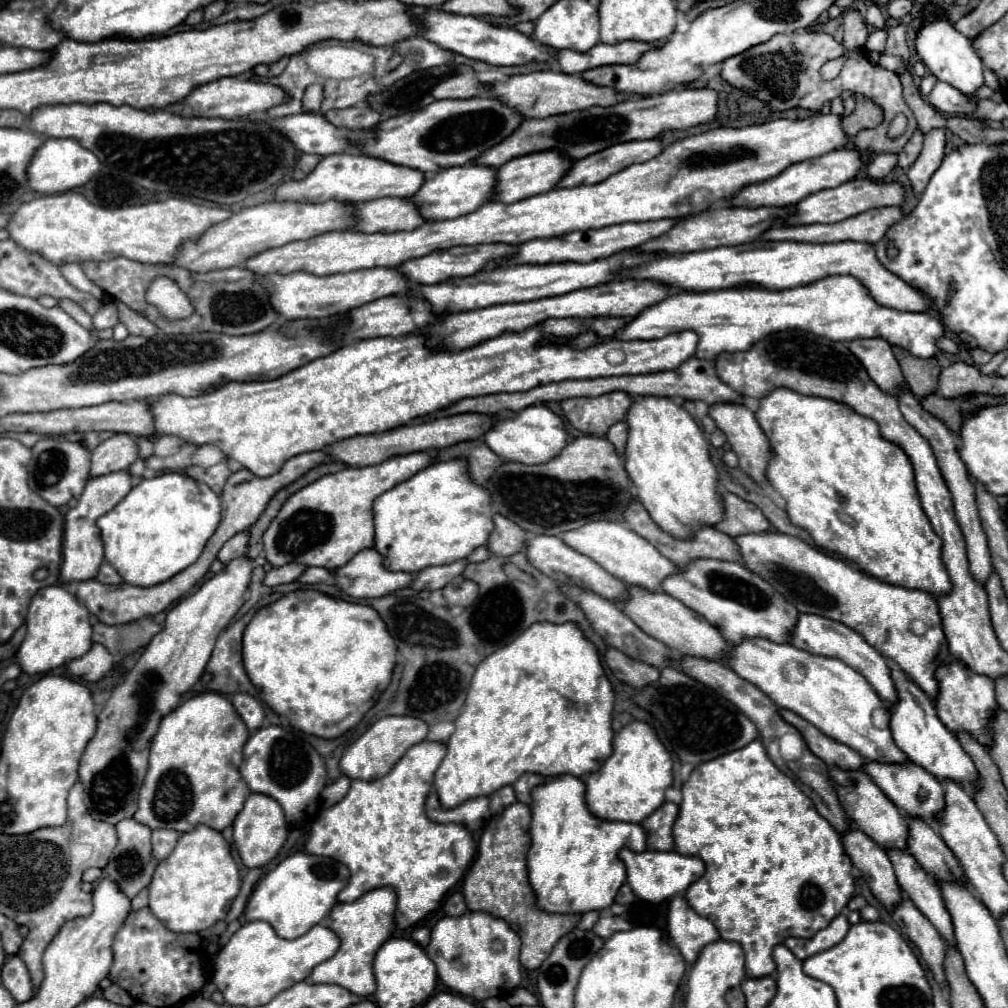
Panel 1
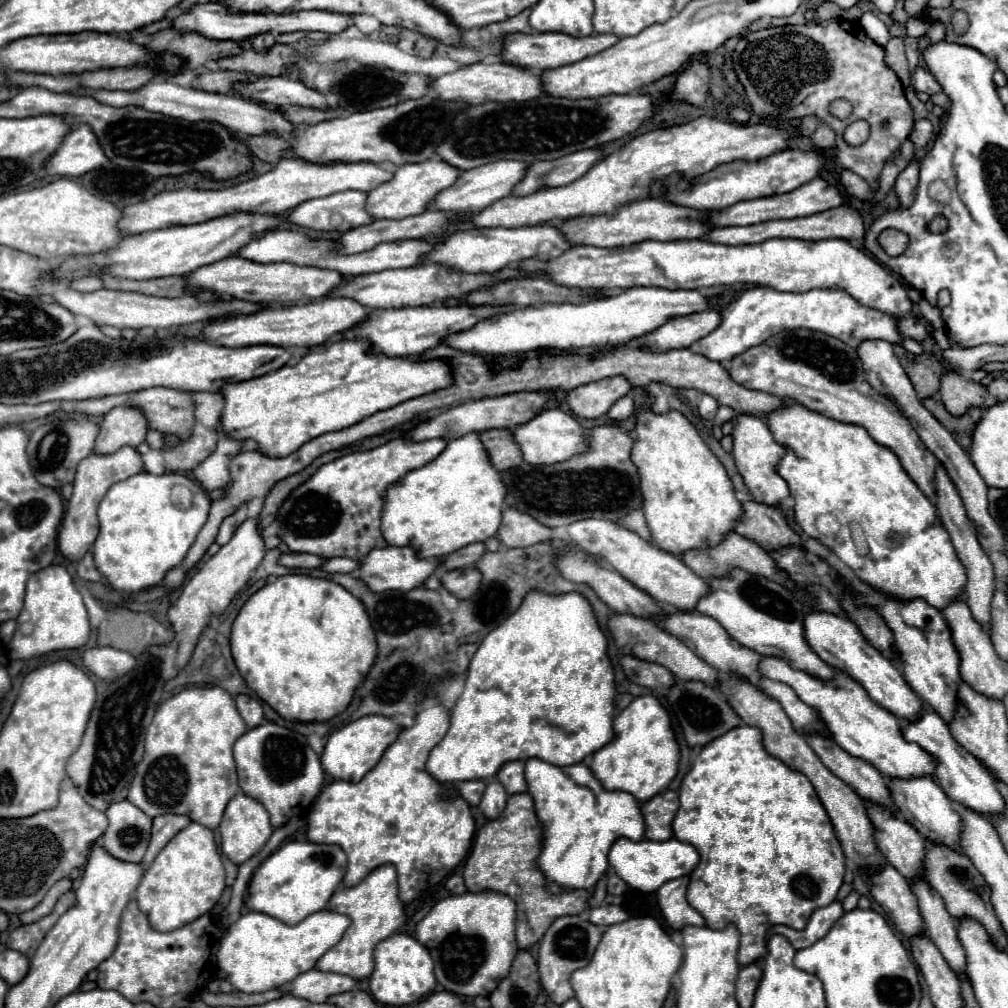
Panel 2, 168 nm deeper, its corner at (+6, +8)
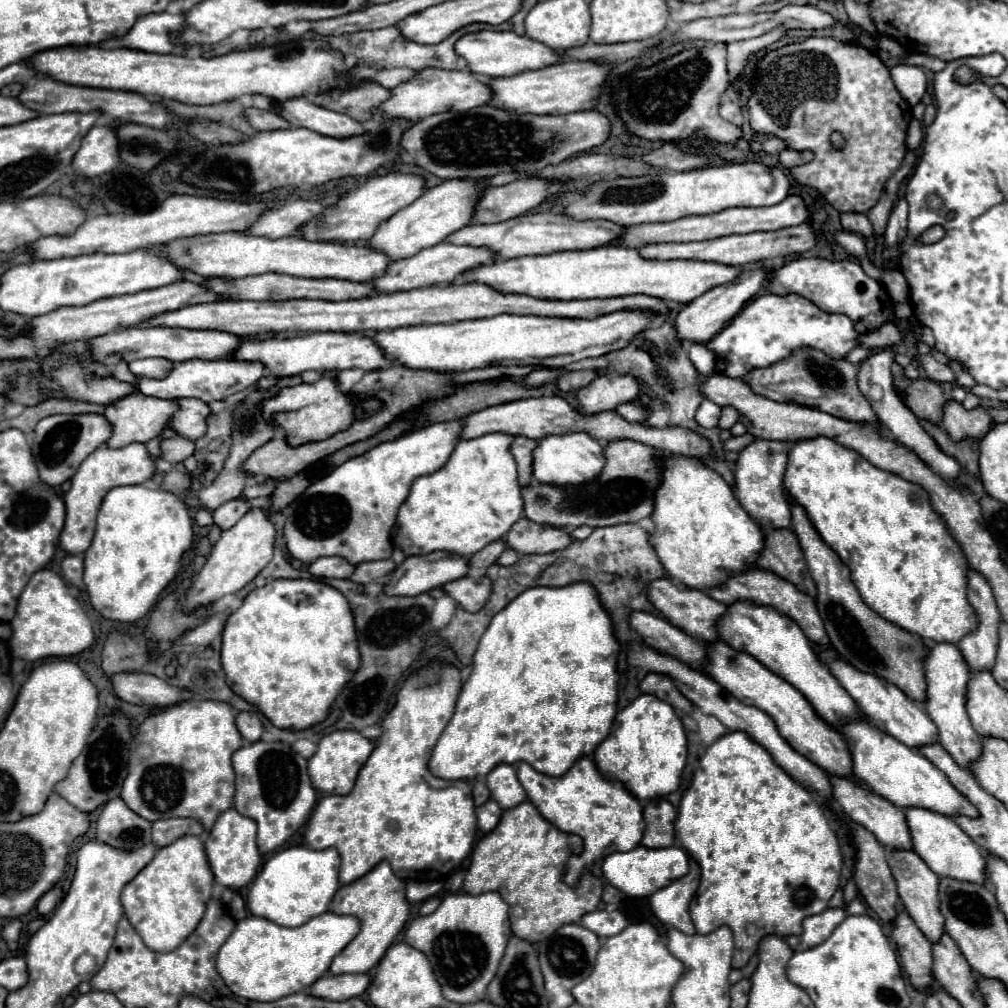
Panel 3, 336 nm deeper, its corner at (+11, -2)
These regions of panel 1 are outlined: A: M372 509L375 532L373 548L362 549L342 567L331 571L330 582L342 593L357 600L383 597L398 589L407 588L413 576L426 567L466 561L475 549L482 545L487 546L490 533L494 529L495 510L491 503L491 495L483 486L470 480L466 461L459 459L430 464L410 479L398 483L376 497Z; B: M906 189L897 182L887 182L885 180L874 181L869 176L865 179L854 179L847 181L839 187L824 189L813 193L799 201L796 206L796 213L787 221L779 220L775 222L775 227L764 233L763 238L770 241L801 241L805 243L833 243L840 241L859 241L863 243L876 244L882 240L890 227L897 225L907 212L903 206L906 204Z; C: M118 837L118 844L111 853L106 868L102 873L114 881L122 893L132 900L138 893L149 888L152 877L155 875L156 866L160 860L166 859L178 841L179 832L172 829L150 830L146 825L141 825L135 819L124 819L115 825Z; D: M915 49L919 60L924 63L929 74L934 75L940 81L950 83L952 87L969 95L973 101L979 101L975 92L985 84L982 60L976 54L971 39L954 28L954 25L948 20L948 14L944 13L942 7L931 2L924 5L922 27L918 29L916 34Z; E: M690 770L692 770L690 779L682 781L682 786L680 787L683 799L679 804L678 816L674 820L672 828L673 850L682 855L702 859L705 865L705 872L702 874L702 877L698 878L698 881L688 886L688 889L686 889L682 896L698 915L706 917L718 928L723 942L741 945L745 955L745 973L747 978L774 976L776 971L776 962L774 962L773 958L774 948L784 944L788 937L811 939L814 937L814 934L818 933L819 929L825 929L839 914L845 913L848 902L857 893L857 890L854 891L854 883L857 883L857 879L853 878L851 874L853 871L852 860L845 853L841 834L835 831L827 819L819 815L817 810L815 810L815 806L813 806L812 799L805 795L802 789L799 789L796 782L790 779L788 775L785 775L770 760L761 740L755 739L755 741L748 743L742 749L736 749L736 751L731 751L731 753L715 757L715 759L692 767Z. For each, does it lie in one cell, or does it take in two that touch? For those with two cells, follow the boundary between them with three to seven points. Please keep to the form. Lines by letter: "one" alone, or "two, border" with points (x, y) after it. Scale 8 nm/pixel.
A: two, border (373, 548), (380, 554), (381, 563), (386, 568), (394, 571), (410, 572), (413, 575)
B: two, border (902, 206), (886, 205), (869, 208), (831, 223), (789, 223), (787, 225), (775, 226)
C: two, border (152, 830), (150, 833), (152, 855), (159, 861)
D: one
E: one

